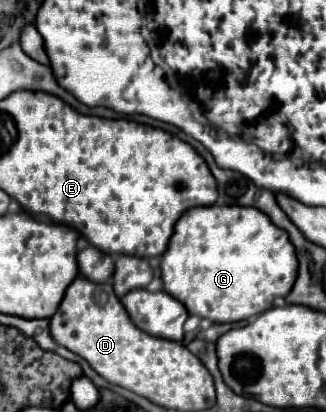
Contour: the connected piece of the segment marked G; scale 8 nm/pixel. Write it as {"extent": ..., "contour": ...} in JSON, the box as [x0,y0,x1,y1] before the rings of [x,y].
{"extent":[161,207,297,323],"contour":[[[193,207],[175,223],[169,247],[161,255],[161,279],[163,291],[179,299],[187,307],[189,315],[205,317],[215,323],[233,323],[259,315],[273,307],[275,297],[289,295],[293,279],[297,279],[297,257],[287,231],[273,227],[271,219],[255,207]]]}

